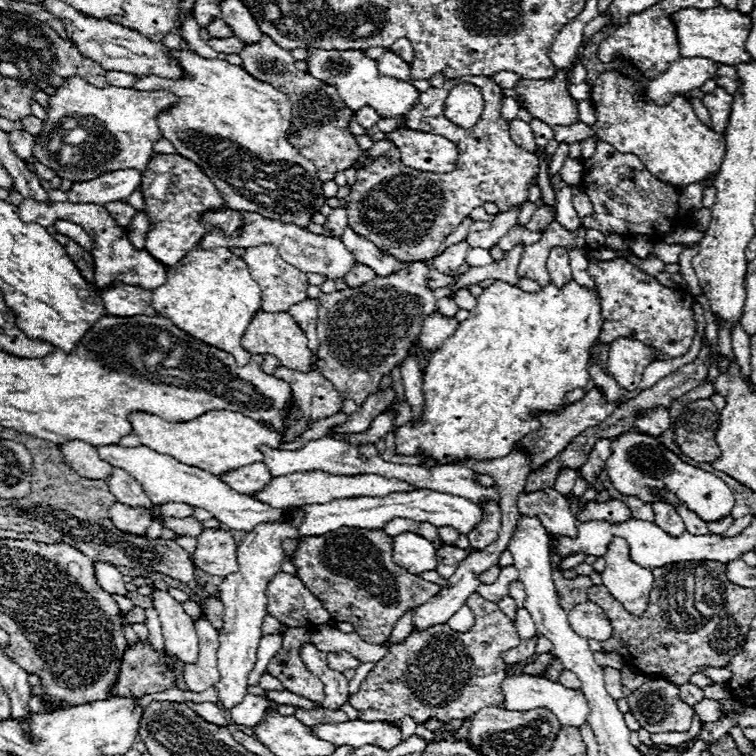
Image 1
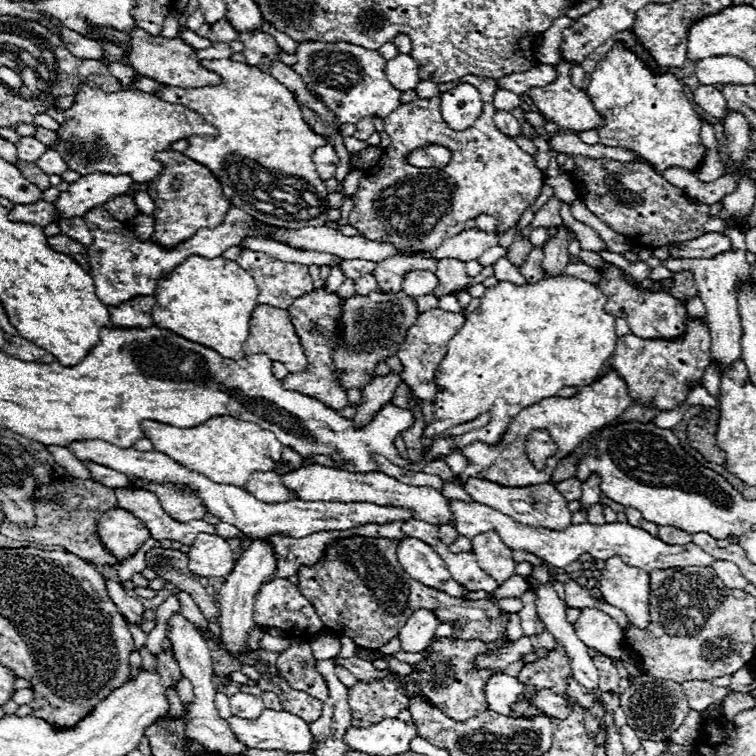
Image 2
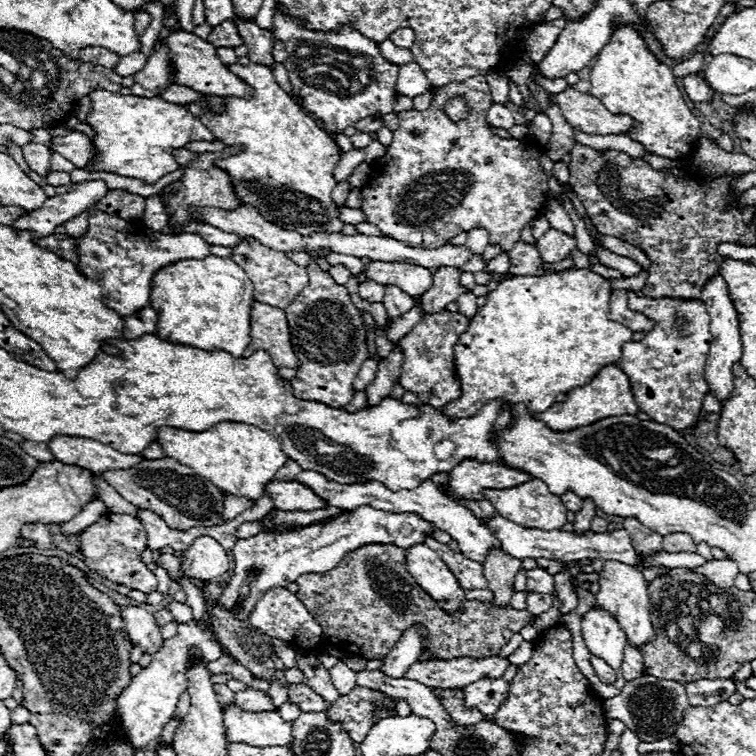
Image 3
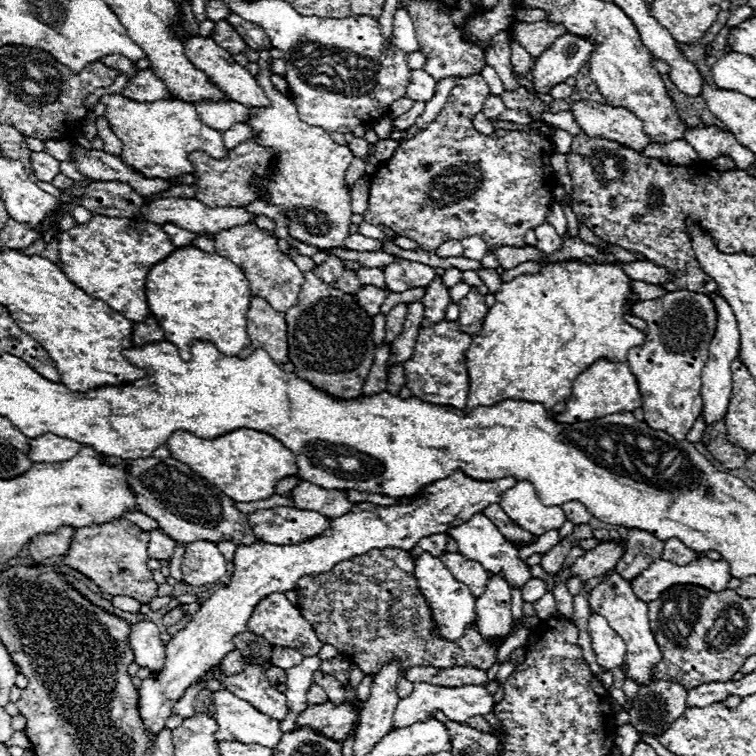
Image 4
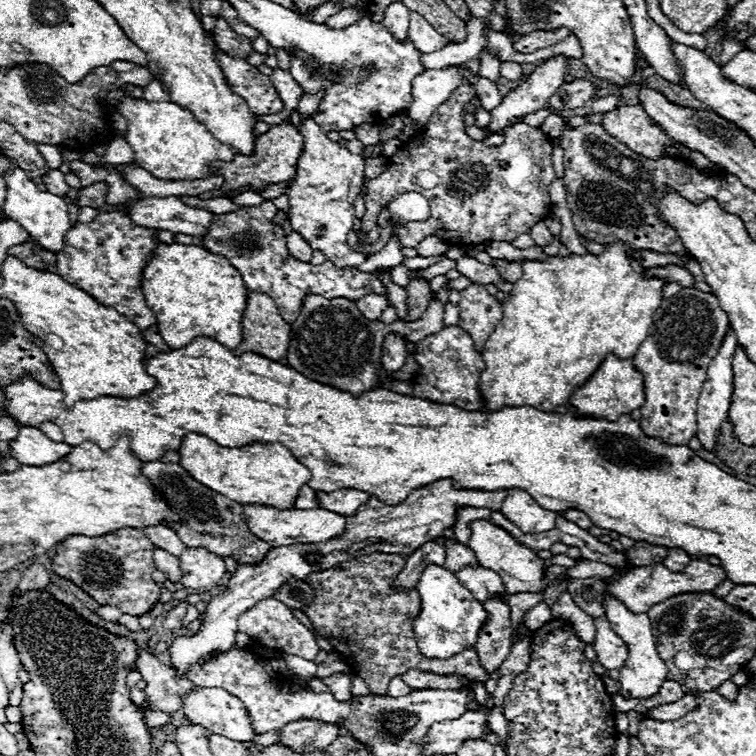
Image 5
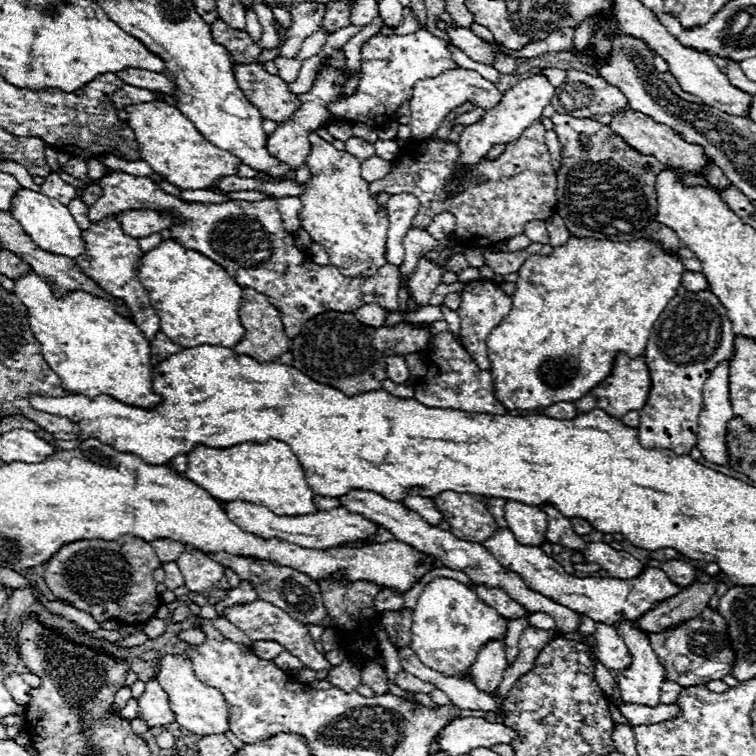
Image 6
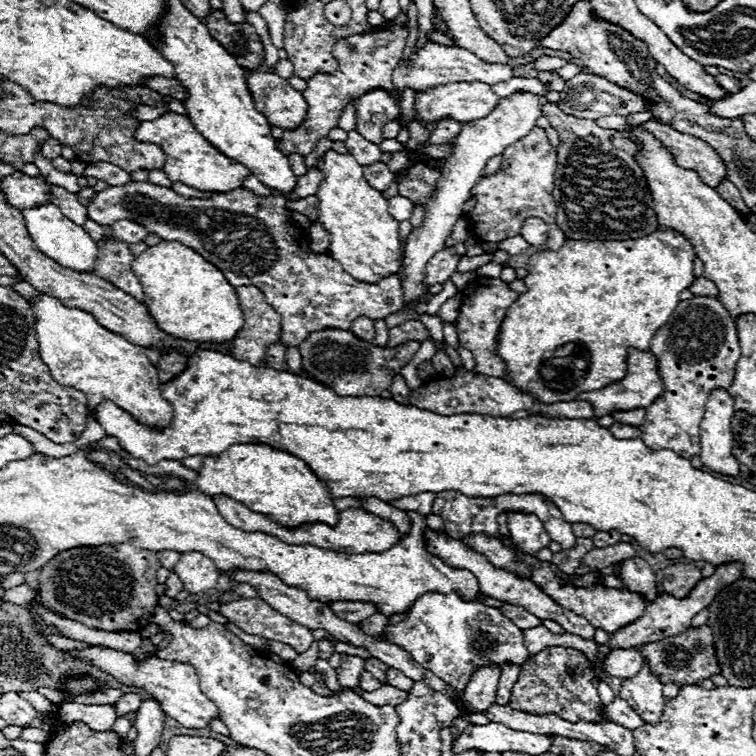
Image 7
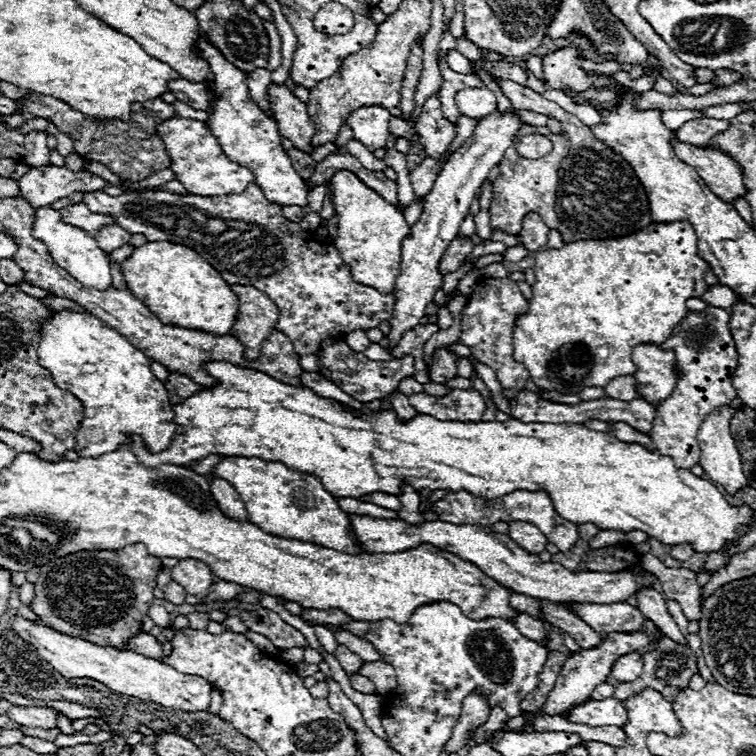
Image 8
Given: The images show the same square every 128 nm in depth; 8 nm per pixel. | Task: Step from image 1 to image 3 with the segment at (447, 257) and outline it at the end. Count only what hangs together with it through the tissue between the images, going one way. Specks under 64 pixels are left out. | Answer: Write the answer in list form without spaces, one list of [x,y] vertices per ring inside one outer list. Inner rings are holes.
[[[502,252],[502,254],[498,254],[496,258],[492,258],[490,262],[488,262],[488,266],[484,268],[488,274],[504,274],[504,272],[508,272],[508,254],[506,252]],[[456,266],[438,268],[430,292],[424,292],[420,298],[424,312],[440,312],[448,302],[456,302],[460,294],[468,292],[464,286],[460,286],[460,274]]]

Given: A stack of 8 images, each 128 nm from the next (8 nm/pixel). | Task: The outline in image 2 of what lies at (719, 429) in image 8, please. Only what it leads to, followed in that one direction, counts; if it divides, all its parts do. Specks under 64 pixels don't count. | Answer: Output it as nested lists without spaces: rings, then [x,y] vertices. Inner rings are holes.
[[[734,226],[722,232],[730,238],[732,248],[726,252],[720,252],[712,258],[686,258],[686,260],[664,260],[662,264],[668,266],[672,272],[678,270],[690,270],[696,280],[698,298],[706,306],[708,314],[708,328],[712,334],[712,354],[710,358],[720,364],[720,368],[726,368],[734,360],[740,358],[740,338],[742,338],[742,324],[740,324],[740,312],[738,312],[738,284],[744,284],[750,280],[750,264],[746,260],[746,234]]]

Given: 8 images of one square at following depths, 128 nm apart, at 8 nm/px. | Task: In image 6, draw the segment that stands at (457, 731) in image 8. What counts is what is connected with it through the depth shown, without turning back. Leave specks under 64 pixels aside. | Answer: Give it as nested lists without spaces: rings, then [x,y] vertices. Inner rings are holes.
[[[504,638],[490,640],[488,644],[484,644],[480,648],[476,662],[470,668],[470,672],[474,672],[474,676],[472,676],[474,684],[478,684],[478,688],[482,688],[488,694],[496,692],[496,688],[504,676],[504,670],[508,666],[504,648],[506,648]]]

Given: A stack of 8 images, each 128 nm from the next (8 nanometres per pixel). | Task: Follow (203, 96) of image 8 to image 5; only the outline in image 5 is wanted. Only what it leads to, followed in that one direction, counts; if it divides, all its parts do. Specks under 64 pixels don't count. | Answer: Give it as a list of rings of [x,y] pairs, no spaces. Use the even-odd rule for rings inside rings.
[[[124,60],[112,62],[112,70],[116,70],[120,74],[120,84],[146,86],[154,78],[154,74],[148,72],[148,68],[132,64],[132,62],[124,62]]]

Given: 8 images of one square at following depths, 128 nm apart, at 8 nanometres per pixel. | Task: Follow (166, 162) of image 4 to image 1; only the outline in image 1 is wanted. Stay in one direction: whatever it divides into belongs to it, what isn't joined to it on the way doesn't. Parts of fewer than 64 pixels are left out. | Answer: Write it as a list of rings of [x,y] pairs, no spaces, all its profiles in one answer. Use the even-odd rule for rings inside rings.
[[[80,76],[66,78],[64,84],[56,88],[56,94],[50,96],[50,106],[46,108],[48,118],[42,120],[42,134],[34,138],[34,158],[52,168],[60,178],[66,178],[70,182],[92,180],[106,172],[124,168],[146,170],[148,160],[154,156],[154,140],[162,136],[158,132],[156,116],[158,112],[162,112],[162,108],[174,104],[174,100],[176,96],[166,90],[142,92],[120,86],[96,88],[84,82]],[[74,124],[88,130],[86,142],[72,148],[68,154],[64,154],[64,158],[62,152],[50,152],[50,140],[60,140],[62,132],[66,132]],[[92,146],[98,146],[98,156],[94,156]]]

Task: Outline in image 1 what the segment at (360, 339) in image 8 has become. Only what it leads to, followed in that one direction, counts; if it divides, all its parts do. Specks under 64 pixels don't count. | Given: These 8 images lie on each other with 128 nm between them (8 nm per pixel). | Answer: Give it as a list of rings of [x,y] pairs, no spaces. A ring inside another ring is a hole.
[[[354,264],[350,268],[350,272],[346,272],[346,276],[344,276],[348,286],[360,286],[360,284],[366,284],[374,278],[376,278],[376,272],[370,266],[364,266],[364,264]]]

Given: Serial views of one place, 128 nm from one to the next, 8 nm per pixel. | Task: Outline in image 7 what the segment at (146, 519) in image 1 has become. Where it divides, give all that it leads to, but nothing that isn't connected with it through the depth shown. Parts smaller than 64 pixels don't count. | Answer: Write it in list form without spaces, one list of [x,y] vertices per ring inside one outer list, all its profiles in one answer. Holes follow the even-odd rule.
[[[130,542],[124,544],[104,544],[104,546],[80,546],[60,552],[40,570],[40,596],[46,606],[62,612],[70,620],[78,620],[88,628],[108,630],[108,632],[140,632],[146,624],[152,622],[152,612],[158,604],[156,594],[156,572],[160,560],[156,552],[136,548]]]

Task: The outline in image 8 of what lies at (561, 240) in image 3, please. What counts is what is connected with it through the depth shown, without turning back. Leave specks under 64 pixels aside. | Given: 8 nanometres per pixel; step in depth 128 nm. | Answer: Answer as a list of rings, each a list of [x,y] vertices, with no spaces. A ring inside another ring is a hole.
[[[528,214],[528,216],[524,216],[520,242],[524,244],[524,248],[538,252],[542,246],[546,246],[548,232],[550,232],[550,228],[542,222],[542,218],[538,214]]]

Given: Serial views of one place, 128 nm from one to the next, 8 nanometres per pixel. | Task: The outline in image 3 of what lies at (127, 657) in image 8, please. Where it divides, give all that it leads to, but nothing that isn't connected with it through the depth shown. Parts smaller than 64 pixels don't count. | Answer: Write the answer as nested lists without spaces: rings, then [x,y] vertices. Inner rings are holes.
[[[228,704],[224,712],[230,742],[250,746],[288,746],[292,744],[292,724],[286,722],[280,712],[242,712],[234,704]]]

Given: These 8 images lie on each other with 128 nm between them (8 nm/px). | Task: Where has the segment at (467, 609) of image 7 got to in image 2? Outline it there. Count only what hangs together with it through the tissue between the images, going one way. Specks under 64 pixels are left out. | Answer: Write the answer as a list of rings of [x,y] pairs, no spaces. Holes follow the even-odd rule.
[[[404,538],[398,544],[398,562],[410,574],[410,578],[442,590],[442,580],[450,580],[450,572],[446,570],[442,558],[418,538]]]

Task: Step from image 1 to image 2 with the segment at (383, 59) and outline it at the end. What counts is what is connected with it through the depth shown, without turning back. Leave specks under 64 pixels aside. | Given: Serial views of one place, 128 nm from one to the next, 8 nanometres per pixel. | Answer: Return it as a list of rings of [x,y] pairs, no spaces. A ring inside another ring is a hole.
[[[398,54],[396,58],[386,62],[386,78],[394,88],[402,88],[402,92],[416,88],[420,84],[418,76],[418,62],[412,60],[412,56]]]

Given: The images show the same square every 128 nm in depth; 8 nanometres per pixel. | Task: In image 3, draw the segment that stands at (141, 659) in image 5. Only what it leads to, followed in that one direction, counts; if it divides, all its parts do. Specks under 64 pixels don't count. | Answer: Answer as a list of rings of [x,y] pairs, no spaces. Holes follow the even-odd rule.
[[[122,606],[120,612],[132,644],[140,644],[142,650],[150,654],[158,652],[164,640],[160,636],[160,628],[154,622],[154,616],[140,606]]]

